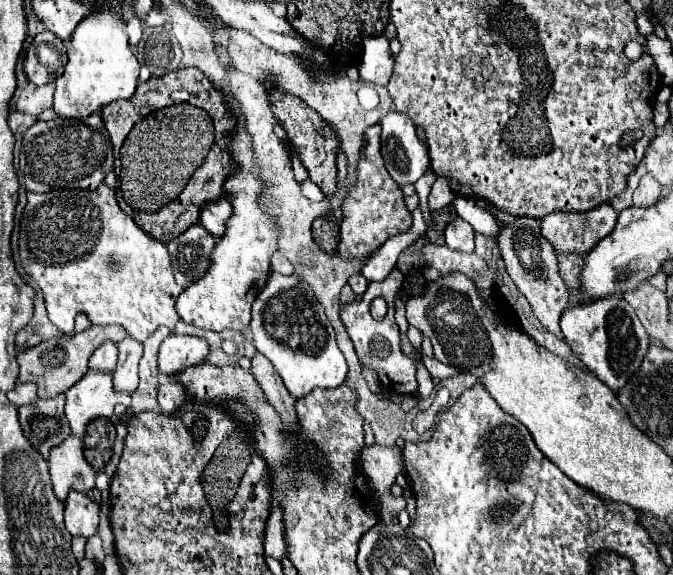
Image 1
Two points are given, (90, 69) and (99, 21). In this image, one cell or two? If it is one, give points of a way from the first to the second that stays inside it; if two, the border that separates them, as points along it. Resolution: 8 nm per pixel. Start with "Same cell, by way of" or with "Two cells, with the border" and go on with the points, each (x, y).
Same cell, by way of (90, 45)

